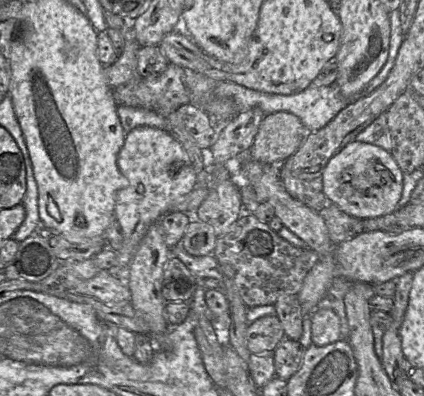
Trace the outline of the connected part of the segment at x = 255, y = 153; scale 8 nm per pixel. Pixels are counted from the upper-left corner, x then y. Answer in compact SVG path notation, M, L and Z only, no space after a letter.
M280 111L265 115L249 148L251 159L283 162L298 150L309 132L294 114Z

